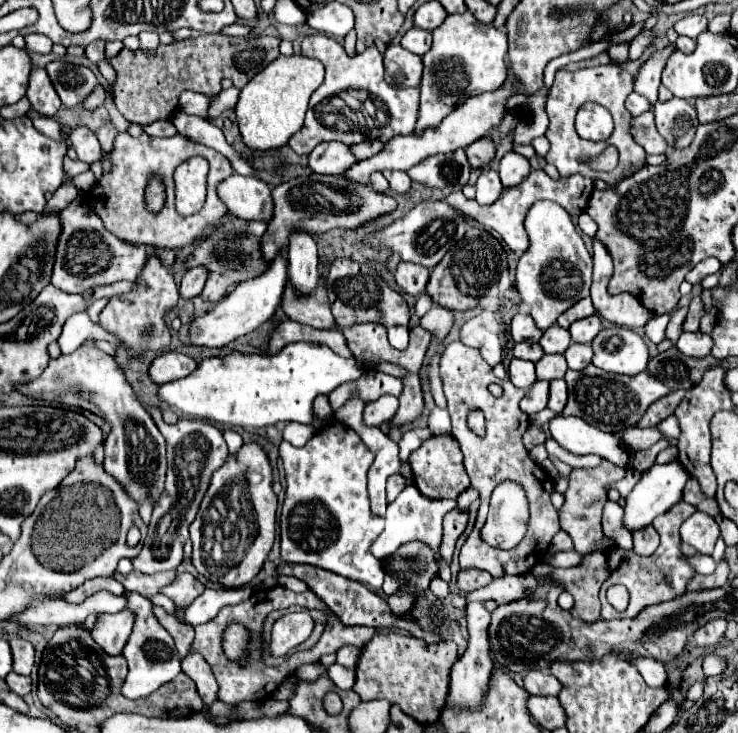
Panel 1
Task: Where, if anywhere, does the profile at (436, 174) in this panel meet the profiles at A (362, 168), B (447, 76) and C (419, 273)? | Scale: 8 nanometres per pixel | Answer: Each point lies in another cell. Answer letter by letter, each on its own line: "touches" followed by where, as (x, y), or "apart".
A: touches (435, 154)
B: apart
C: apart

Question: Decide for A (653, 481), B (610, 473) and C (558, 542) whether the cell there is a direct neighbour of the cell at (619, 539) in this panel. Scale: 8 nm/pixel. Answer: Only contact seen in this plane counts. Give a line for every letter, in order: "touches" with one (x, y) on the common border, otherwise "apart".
A: touches (624, 521)
B: touches (601, 520)
C: apart

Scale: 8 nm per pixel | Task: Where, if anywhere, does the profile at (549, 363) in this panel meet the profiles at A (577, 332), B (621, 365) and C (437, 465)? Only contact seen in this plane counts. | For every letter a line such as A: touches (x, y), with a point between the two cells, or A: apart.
A: apart
B: apart
C: apart

